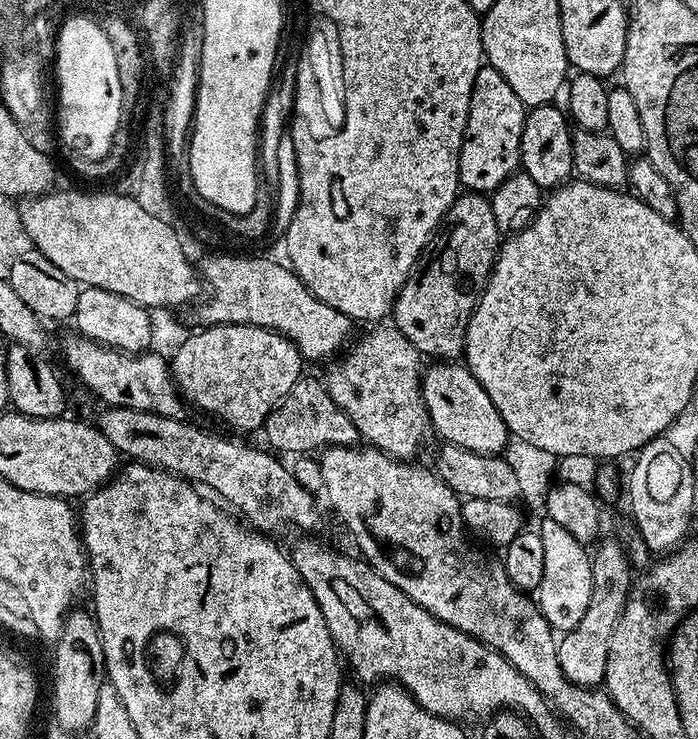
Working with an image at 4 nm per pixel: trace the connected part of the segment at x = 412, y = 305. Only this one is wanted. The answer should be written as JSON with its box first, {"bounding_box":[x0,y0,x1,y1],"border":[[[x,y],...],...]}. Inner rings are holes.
{"bounding_box":[390,191,502,362],"border":[[[465,191],[457,195],[418,266],[413,268],[406,278],[390,313],[391,323],[395,324],[398,330],[402,330],[402,334],[406,334],[410,342],[414,342],[421,357],[435,358],[440,362],[452,362],[463,357],[468,323],[488,284],[492,267],[496,264],[496,256],[500,253],[501,243],[502,234],[498,230],[498,222],[494,222],[491,199],[479,192]]]}

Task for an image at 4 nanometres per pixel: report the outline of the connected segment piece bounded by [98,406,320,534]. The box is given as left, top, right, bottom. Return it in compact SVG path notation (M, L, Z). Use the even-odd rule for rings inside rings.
M111 406L103 410L98 427L121 457L128 456L124 458L149 464L151 468L164 468L205 489L213 488L215 495L221 501L224 499L225 505L233 504L257 533L276 534L272 532L279 528L301 528L304 531L301 533L308 534L319 522L315 498L296 481L295 474L282 461L275 460L280 458L271 451L215 436L196 424L183 424L185 421L175 416Z

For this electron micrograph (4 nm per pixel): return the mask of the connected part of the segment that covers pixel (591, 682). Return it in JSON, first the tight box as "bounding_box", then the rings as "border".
{"bounding_box":[556,538,634,689],"border":[[[615,538],[603,540],[595,545],[597,548],[591,553],[593,590],[590,593],[590,602],[587,603],[586,614],[578,622],[578,626],[559,637],[556,645],[556,657],[562,674],[580,688],[595,689],[603,685],[606,654],[610,650],[610,634],[614,634],[614,626],[624,613],[628,593],[634,583],[634,569],[620,541]]]}

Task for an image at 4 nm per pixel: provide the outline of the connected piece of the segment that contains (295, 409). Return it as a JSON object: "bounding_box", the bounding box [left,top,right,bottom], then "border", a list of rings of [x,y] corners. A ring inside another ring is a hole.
{"bounding_box":[262,374,360,453],"border":[[[308,374],[301,375],[290,394],[264,420],[262,435],[268,439],[267,447],[280,452],[313,452],[319,453],[325,448],[350,448],[360,440],[360,431],[350,422],[350,418],[330,398],[324,389],[323,379],[316,380]],[[280,451],[280,452],[279,452]]]}

